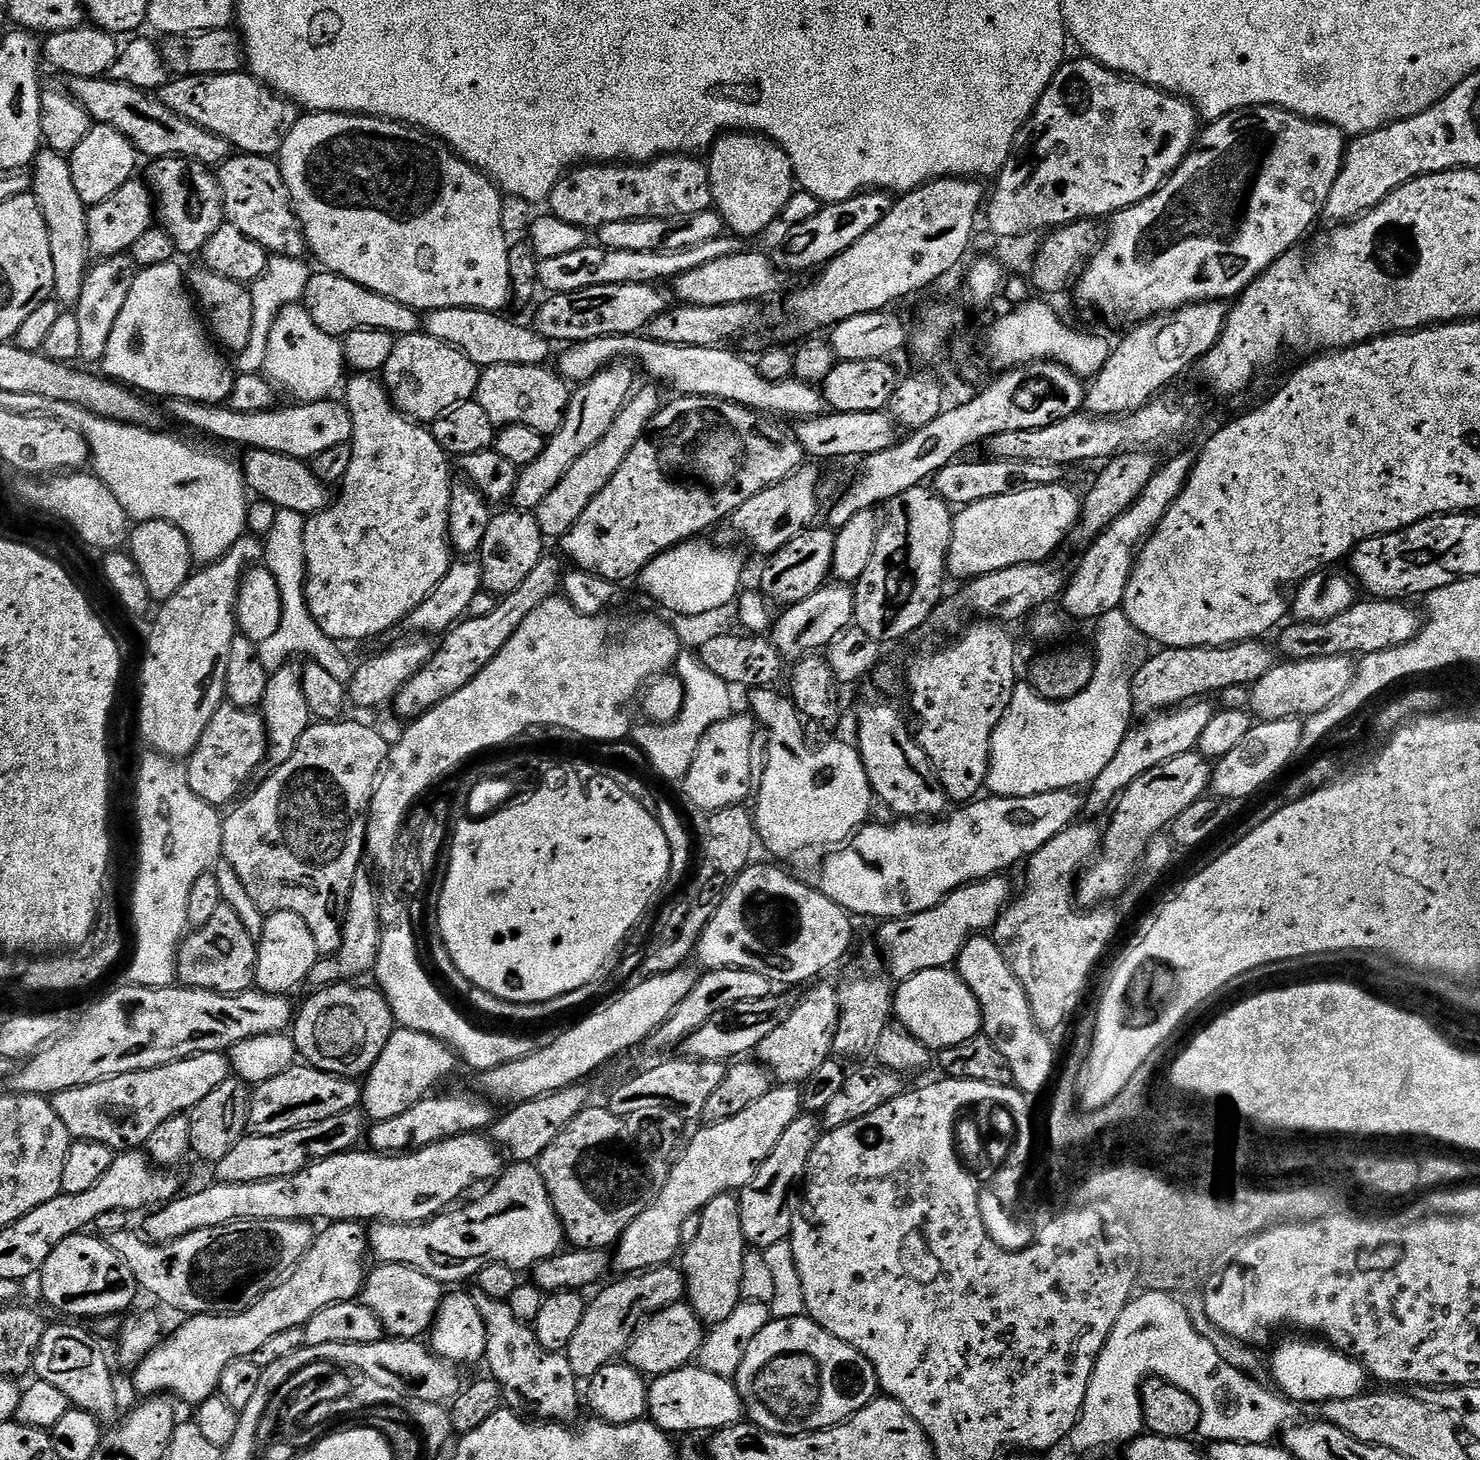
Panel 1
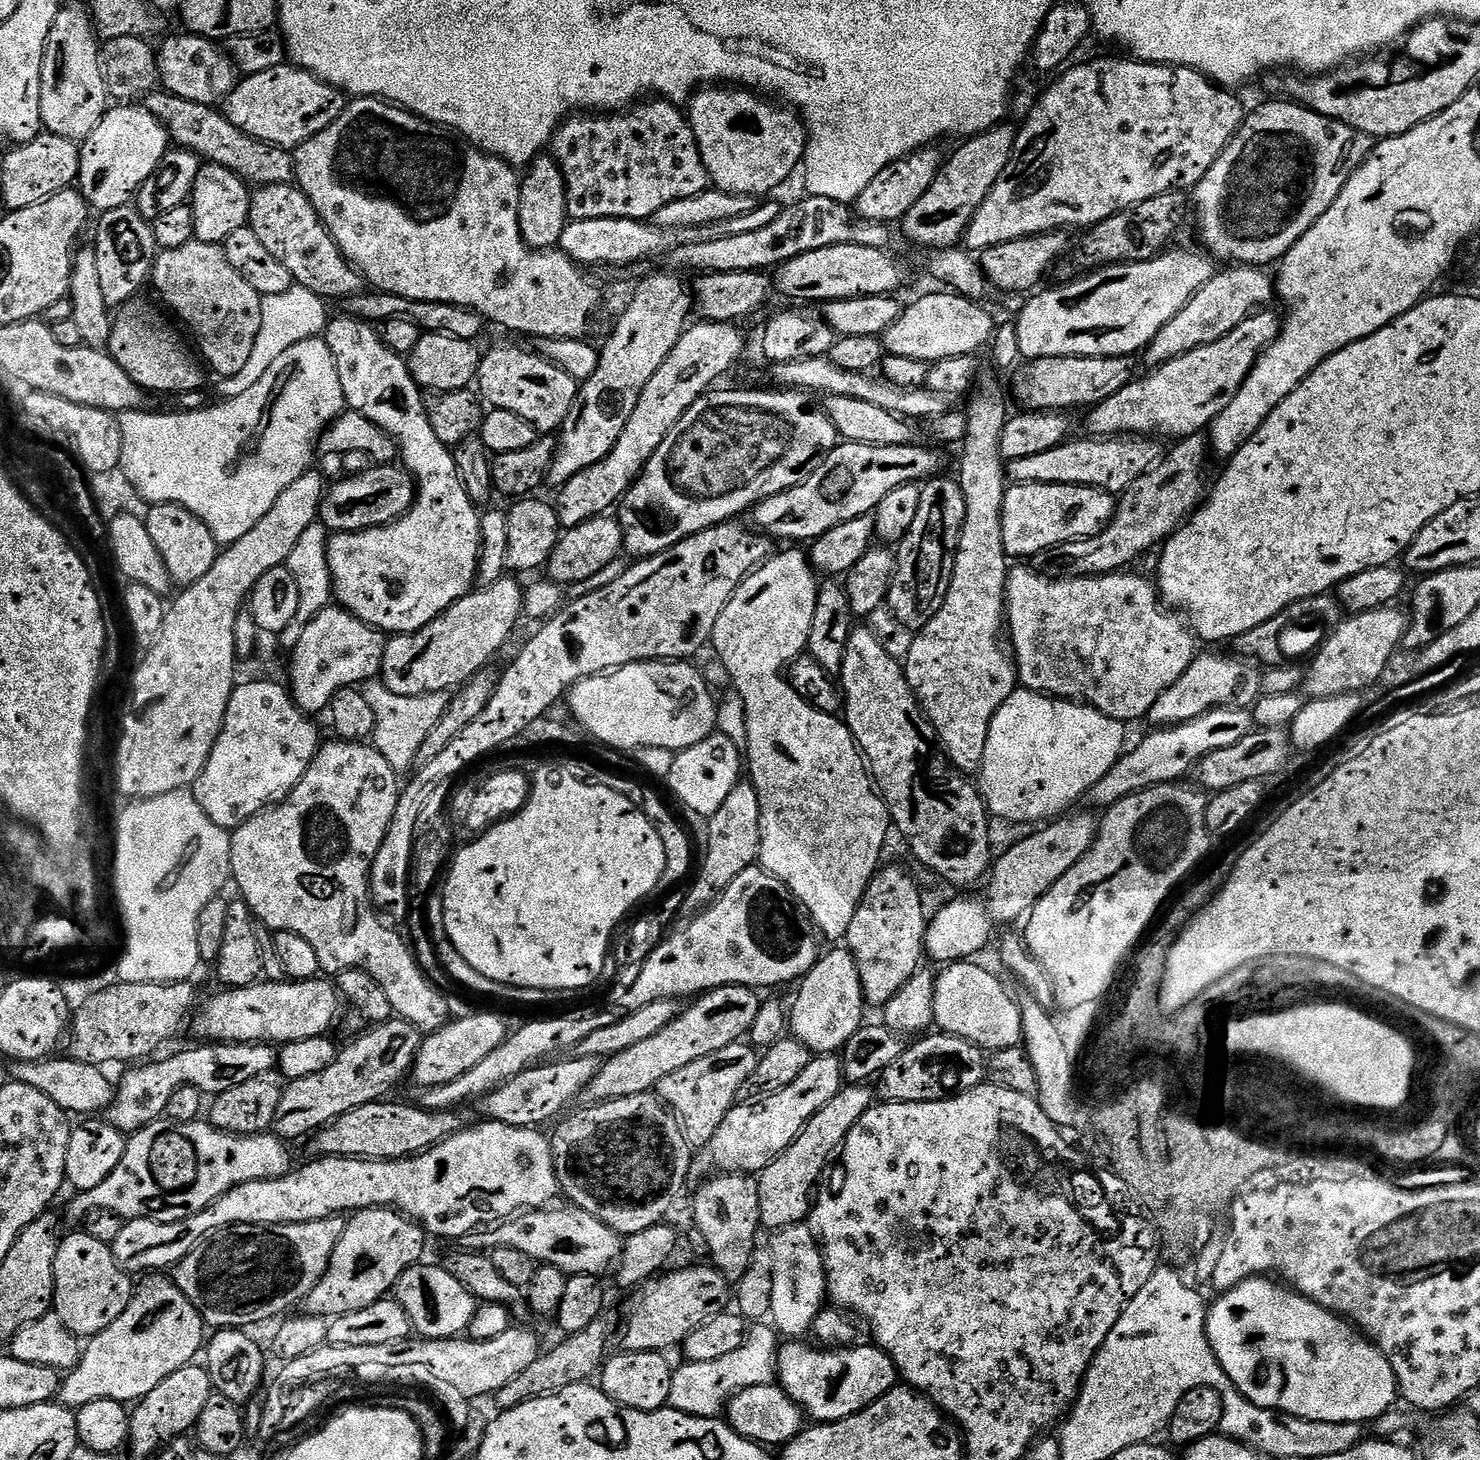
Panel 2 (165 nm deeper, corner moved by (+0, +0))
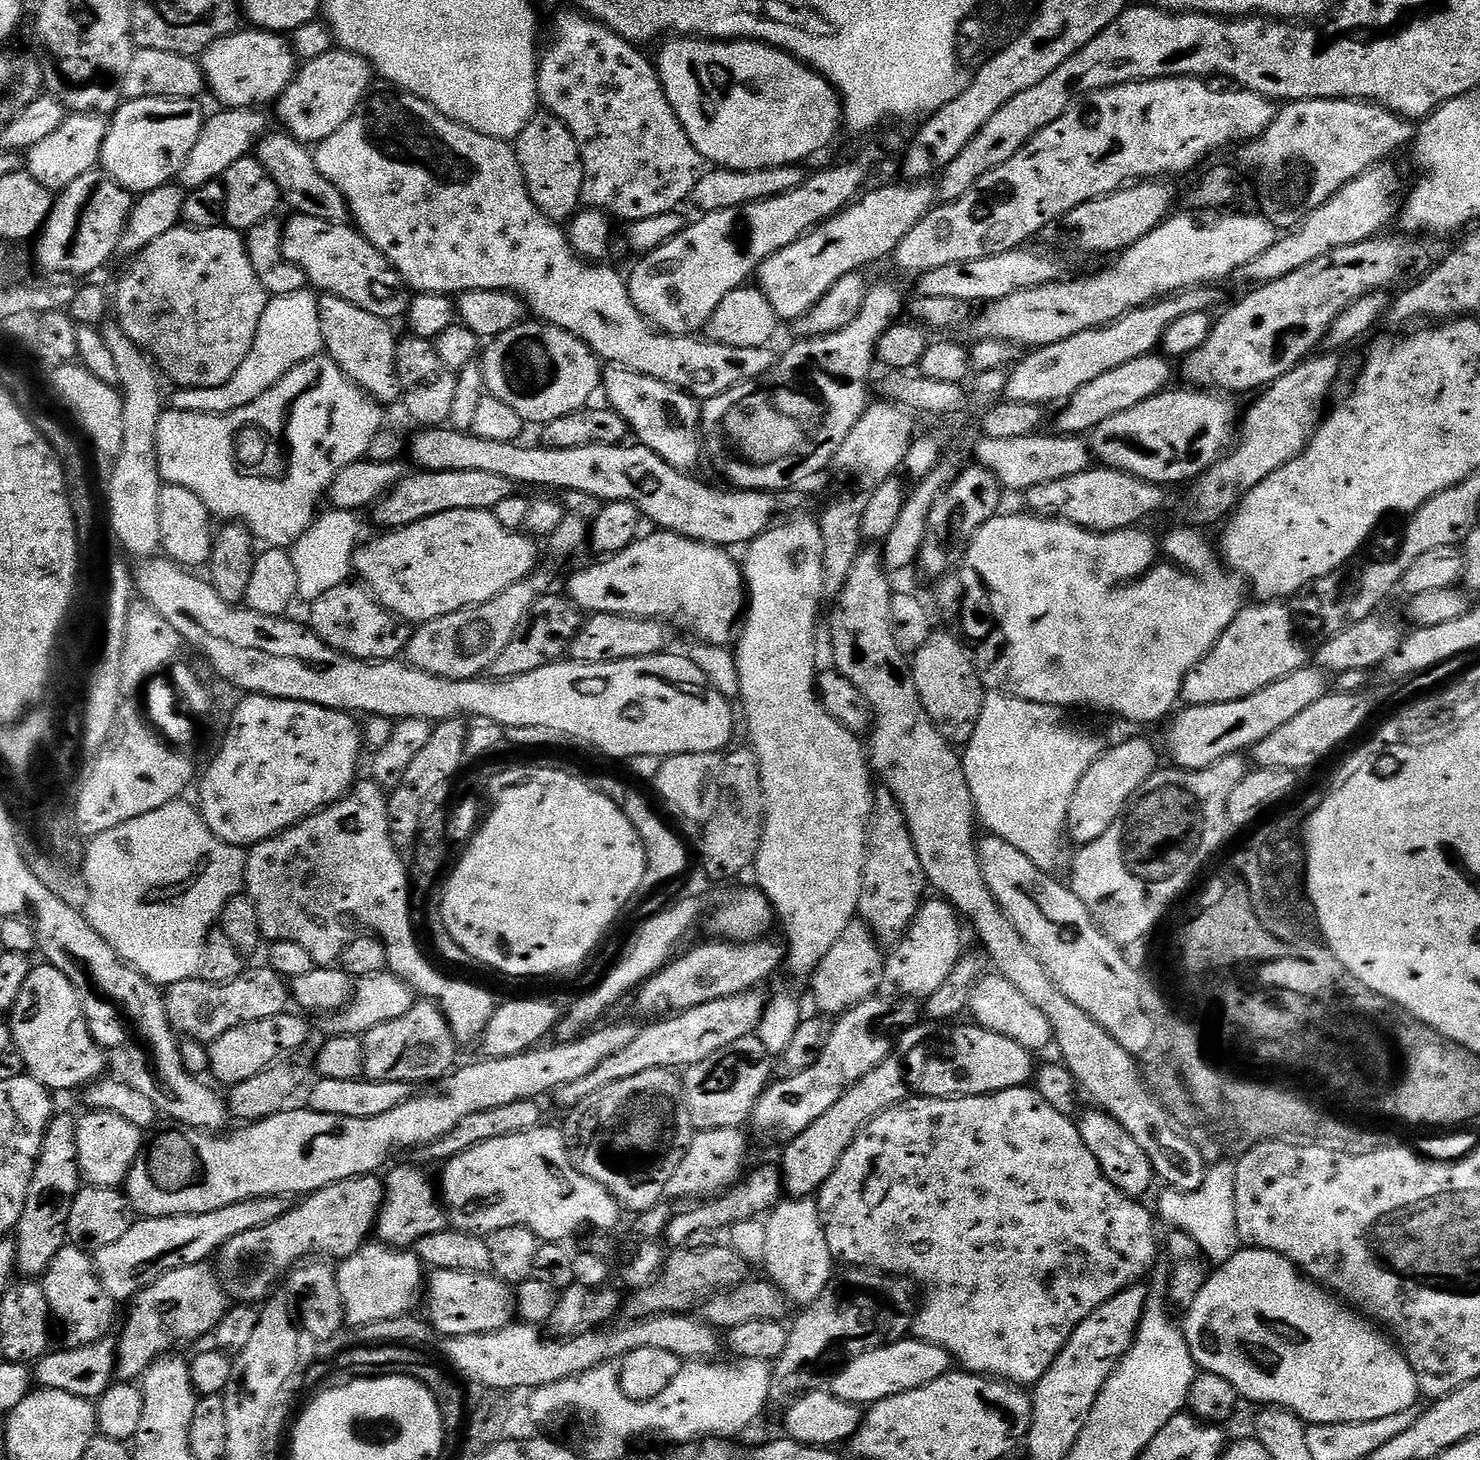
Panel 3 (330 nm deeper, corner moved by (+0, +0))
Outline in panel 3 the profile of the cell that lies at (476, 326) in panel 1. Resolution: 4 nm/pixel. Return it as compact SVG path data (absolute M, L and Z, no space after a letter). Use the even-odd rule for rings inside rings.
M608 366L602 372L602 396L606 399L607 407L613 408L626 423L628 423L631 435L637 436L639 443L648 448L654 454L658 454L670 466L681 470L692 470L692 467L700 460L700 448L702 452L702 437L700 435L700 410L697 403L688 393L672 388L666 382L658 382L658 378L643 376L637 372L631 372L625 368Z

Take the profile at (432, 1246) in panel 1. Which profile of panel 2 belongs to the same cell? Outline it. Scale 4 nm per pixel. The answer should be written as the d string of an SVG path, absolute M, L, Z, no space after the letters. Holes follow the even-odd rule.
M575 1206L549 1207L547 1210L524 1210L497 1223L491 1230L480 1230L467 1237L466 1244L472 1250L491 1250L510 1246L522 1250L534 1262L549 1264L566 1274L599 1277L613 1267L620 1258L621 1237L606 1222L598 1222Z

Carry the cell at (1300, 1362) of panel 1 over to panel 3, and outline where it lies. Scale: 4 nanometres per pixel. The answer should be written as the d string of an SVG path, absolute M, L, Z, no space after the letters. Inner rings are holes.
M1241 1247L1225 1264L1217 1267L1209 1275L1202 1290L1198 1290L1198 1298L1194 1298L1194 1302L1186 1309L1185 1316L1188 1317L1182 1320L1184 1337L1188 1343L1188 1353L1194 1358L1197 1369L1218 1374L1218 1378L1226 1378L1226 1382L1230 1382L1230 1386L1234 1386L1237 1390L1244 1390L1251 1384L1256 1384L1257 1405L1284 1408L1287 1412L1299 1416L1305 1425L1374 1422L1374 1418L1387 1418L1389 1414L1402 1414L1417 1407L1416 1396L1421 1395L1420 1387L1416 1385L1416 1376L1412 1373L1412 1367L1409 1366L1408 1359L1404 1357L1399 1347L1383 1331L1373 1327L1363 1315L1357 1314L1345 1301L1305 1276L1296 1265L1291 1264L1286 1257L1277 1252L1265 1248Z

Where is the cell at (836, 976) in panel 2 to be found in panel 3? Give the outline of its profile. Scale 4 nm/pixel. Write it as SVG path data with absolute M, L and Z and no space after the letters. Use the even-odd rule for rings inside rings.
M853 922L842 930L842 938L830 946L826 958L812 969L812 1000L816 1003L815 1011L829 1018L839 1017L864 1000L871 1000L880 992L882 970L886 959L872 929L863 922Z

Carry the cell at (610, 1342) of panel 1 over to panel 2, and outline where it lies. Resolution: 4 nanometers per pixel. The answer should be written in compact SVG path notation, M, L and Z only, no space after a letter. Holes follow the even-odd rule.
M705 1266L705 1268L680 1268L677 1272L667 1272L657 1275L643 1289L645 1292L640 1305L629 1314L628 1325L622 1328L623 1351L664 1352L675 1344L676 1347L683 1345L685 1338L694 1334L698 1326L707 1324L710 1318L725 1311L733 1303L733 1285L717 1268Z

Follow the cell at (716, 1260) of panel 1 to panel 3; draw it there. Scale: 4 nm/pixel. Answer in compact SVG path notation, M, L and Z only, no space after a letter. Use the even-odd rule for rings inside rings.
M744 1128L697 1131L682 1162L678 1162L674 1174L670 1174L666 1182L665 1197L672 1202L677 1202L676 1200L696 1202L701 1198L716 1198L725 1190L732 1189L735 1184L740 1183L746 1172L744 1155L748 1152L748 1140L744 1134L746 1134Z

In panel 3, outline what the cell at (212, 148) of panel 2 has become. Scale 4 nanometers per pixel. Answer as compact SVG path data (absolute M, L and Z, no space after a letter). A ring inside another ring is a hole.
M276 130L276 133L265 134L256 141L254 149L254 159L262 166L262 170L266 170L266 174L270 176L272 181L276 183L280 191L280 199L285 205L292 207L291 211L297 216L309 216L310 218L322 218L326 222L334 222L335 224L345 223L349 219L348 203L344 201L344 195L338 191L332 183L326 178L322 178L322 174L318 170L313 153L309 151L305 145L302 145L294 139L294 137L285 134L283 131Z

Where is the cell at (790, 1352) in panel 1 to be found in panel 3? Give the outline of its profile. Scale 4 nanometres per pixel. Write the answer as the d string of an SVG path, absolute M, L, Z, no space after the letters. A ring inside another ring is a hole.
M905 1338L896 1343L869 1348L851 1357L853 1360L832 1380L830 1391L833 1396L857 1406L871 1406L882 1398L914 1390L923 1384L942 1378L953 1367L954 1361L946 1350L925 1340Z

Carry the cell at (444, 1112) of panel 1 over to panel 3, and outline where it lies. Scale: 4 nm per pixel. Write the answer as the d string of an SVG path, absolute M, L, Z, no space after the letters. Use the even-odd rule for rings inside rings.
M753 990L734 994L730 998L718 998L714 1002L706 1002L702 1006L694 1006L685 1012L665 1015L653 1019L645 1028L641 1027L636 1033L634 1042L618 1054L610 1054L610 1058L594 1066L590 1074L577 1078L574 1082L566 1082L566 1086L556 1089L554 1099L563 1110L571 1110L582 1102L582 1098L590 1098L594 1090L602 1090L614 1082L622 1082L622 1078L634 1078L634 1074L643 1074L646 1070L655 1068L670 1068L683 1070L698 1062L706 1062L710 1054L718 1054L730 1042L738 1042L738 1038L746 1038L757 1031L762 1021L766 996L763 991Z

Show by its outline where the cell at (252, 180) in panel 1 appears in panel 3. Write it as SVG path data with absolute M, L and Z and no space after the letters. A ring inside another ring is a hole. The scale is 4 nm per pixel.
M289 215L289 220L283 221L282 227L282 254L294 266L298 266L304 272L305 281L317 293L337 296L354 306L358 310L366 310L366 314L374 314L378 318L389 322L403 317L408 311L410 299L409 289L404 280L392 268L392 264L384 258L377 248L368 239L357 232L351 223L335 224L326 222L322 218L310 218L309 216Z

